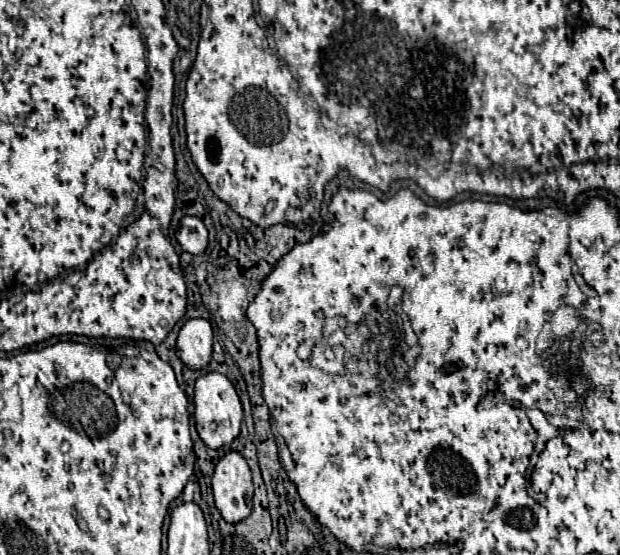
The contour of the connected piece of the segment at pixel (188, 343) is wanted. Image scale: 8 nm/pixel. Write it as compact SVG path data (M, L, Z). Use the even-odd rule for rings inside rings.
M190 319L178 333L176 355L190 369L202 369L212 359L212 325L206 319Z

